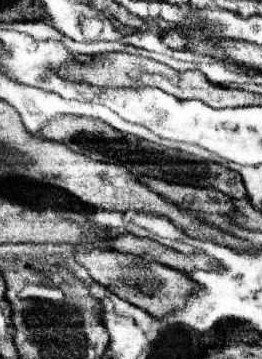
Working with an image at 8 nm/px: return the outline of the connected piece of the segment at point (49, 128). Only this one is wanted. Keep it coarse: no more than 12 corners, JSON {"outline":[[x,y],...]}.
{"outline":[[84,116],[40,134],[98,162],[246,198],[240,176],[214,162],[122,134]]}

